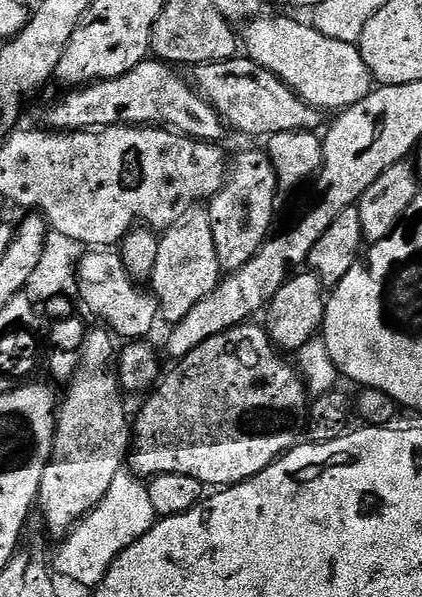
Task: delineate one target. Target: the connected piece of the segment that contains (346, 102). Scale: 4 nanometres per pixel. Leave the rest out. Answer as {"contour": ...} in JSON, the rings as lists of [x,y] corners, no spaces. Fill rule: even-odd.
{"contour":[[[258,16],[242,30],[241,46],[246,57],[279,76],[305,103],[322,112],[354,106],[373,89],[372,74],[352,42],[325,37],[316,27],[287,16]]]}

